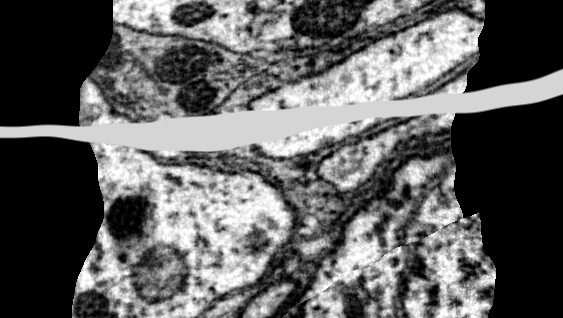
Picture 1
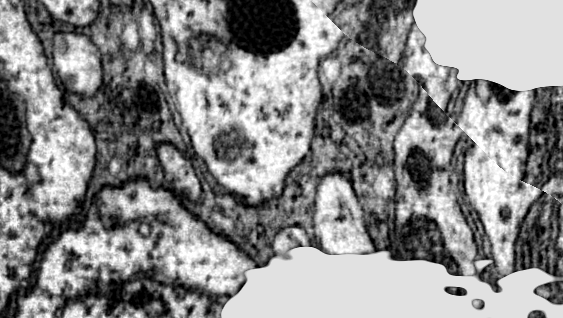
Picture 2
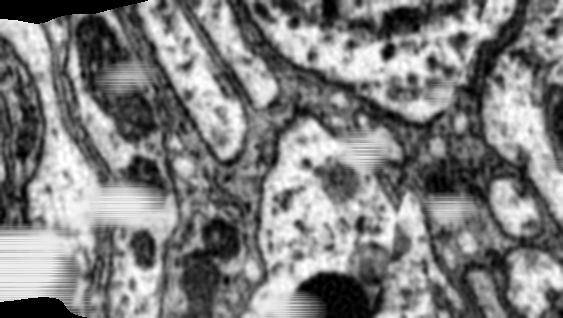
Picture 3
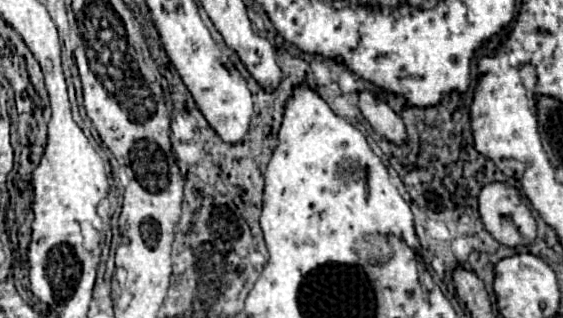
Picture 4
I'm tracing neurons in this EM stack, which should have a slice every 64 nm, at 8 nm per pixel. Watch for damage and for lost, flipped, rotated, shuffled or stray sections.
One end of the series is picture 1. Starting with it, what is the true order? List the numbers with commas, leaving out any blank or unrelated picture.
1, 2, 3, 4

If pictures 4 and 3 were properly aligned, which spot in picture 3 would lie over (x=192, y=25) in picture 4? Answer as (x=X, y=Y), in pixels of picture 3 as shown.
(x=186, y=37)

